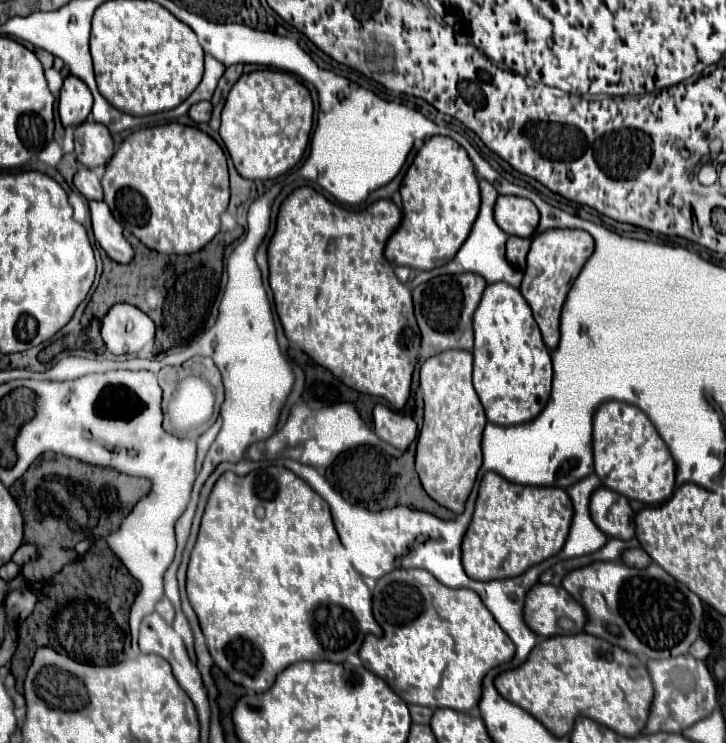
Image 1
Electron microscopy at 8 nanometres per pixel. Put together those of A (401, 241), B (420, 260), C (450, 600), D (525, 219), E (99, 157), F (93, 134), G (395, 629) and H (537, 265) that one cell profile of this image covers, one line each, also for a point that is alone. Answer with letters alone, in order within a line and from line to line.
A B
C G
D
E F
H

